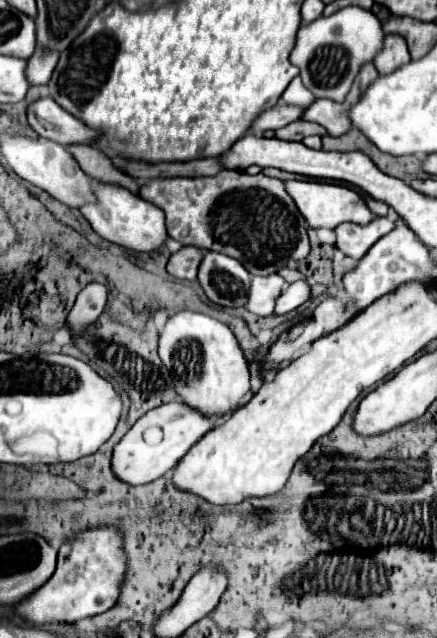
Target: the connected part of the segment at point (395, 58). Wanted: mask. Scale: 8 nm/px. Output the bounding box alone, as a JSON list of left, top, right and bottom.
[373,35,411,75]

